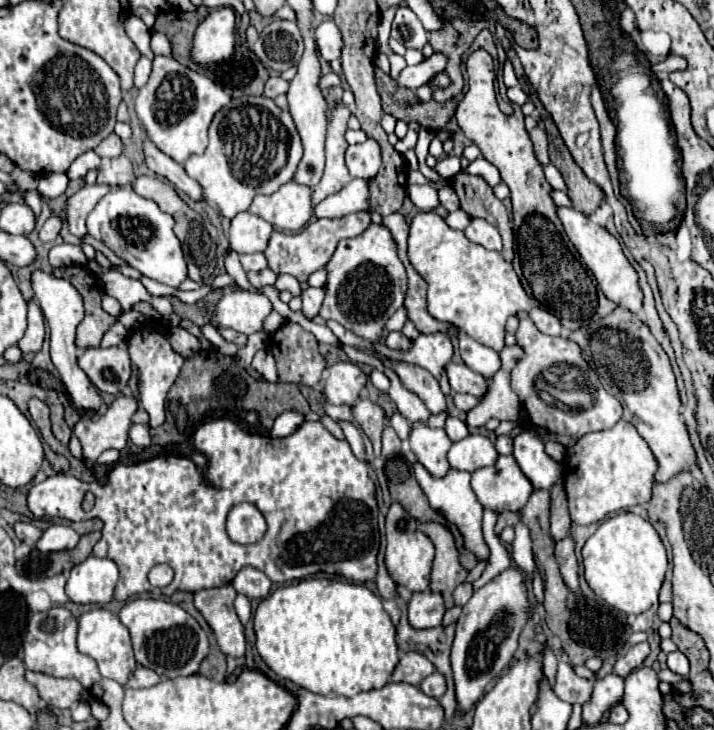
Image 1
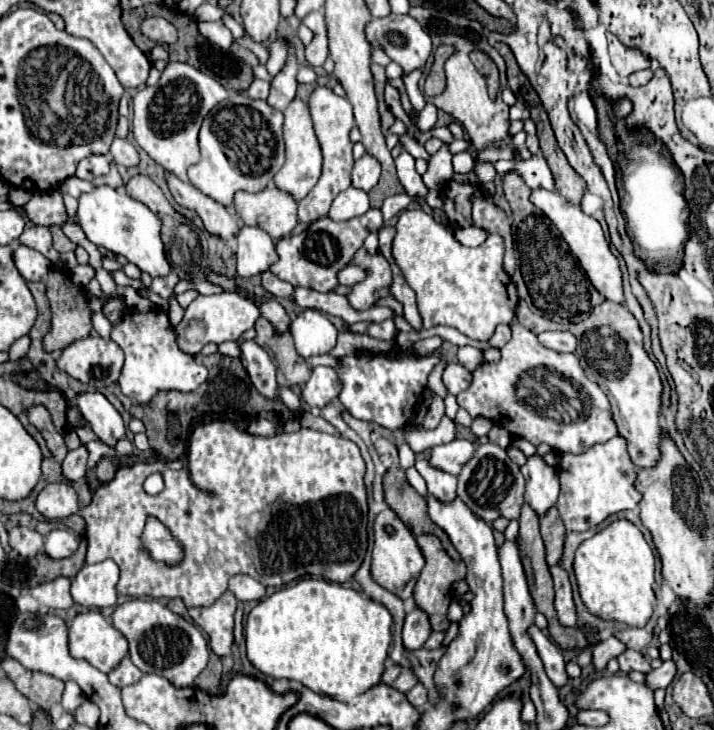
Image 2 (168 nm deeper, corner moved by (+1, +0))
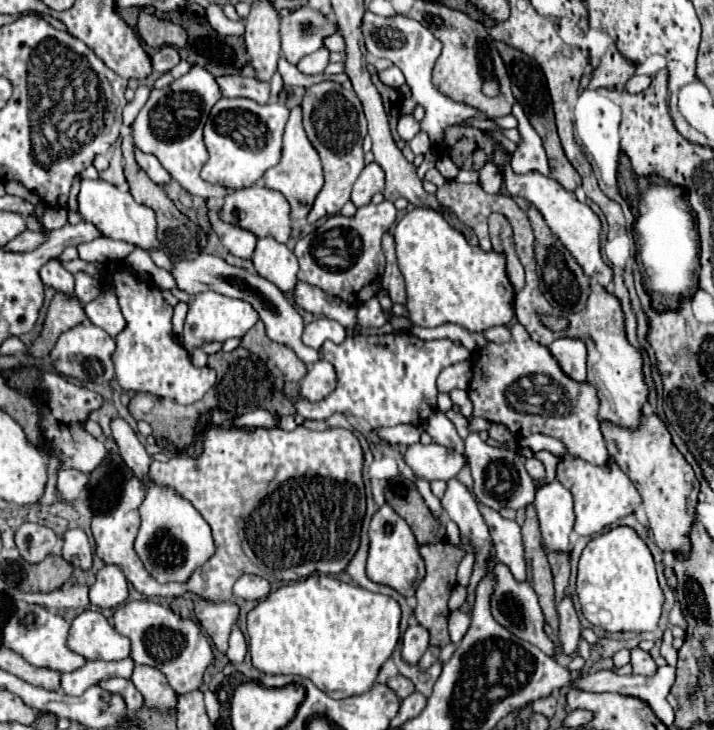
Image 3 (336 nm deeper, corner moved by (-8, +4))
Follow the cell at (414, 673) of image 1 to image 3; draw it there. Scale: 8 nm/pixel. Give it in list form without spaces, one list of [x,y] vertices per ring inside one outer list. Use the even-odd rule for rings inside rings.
[[[396,676],[396,678],[390,678],[388,680],[388,686],[396,692],[396,696],[400,700],[408,698],[412,692],[414,692],[414,684],[410,684],[410,680],[406,680],[404,676]]]

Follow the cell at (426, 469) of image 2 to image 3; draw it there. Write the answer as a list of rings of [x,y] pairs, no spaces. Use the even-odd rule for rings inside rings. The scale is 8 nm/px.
[[[456,478],[448,480],[448,490],[442,498],[442,506],[444,506],[446,516],[458,524],[462,536],[466,536],[474,548],[476,562],[474,562],[474,570],[470,576],[470,584],[468,584],[468,598],[464,604],[466,614],[472,614],[476,586],[486,576],[488,560],[492,556],[490,534],[488,534],[486,522],[482,520],[482,514],[478,512],[478,506],[474,504],[474,496],[468,492],[468,488],[462,488],[462,484],[458,484]]]

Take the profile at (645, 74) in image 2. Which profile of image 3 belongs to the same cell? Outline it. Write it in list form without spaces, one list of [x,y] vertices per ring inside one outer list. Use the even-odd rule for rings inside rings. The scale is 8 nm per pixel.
[[[634,74],[634,76],[626,82],[624,90],[630,92],[630,94],[638,94],[638,92],[646,90],[648,86],[650,86],[650,76],[638,76],[638,74]]]

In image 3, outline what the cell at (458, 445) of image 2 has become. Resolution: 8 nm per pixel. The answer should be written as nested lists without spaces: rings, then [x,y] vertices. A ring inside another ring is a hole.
[[[410,444],[404,452],[404,460],[410,466],[410,470],[424,478],[426,482],[432,480],[450,480],[460,470],[462,464],[466,464],[464,456],[458,456],[458,452],[444,448],[440,444]]]

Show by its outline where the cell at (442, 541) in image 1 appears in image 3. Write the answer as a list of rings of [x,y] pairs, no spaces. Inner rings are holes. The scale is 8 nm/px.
[[[438,542],[438,544],[426,544],[426,546],[420,546],[420,556],[426,564],[426,576],[424,580],[418,584],[416,588],[416,608],[414,608],[414,616],[416,616],[416,622],[420,626],[424,626],[428,632],[430,632],[430,646],[436,646],[436,648],[442,648],[450,642],[450,636],[446,632],[446,626],[448,626],[448,598],[450,598],[450,592],[452,588],[456,586],[456,568],[464,556],[464,550],[452,546],[450,542]]]

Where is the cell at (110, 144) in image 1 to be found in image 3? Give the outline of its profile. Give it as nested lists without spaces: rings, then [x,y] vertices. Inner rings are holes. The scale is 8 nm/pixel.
[[[136,150],[136,162],[140,164],[140,168],[150,176],[152,182],[156,182],[158,186],[166,186],[170,184],[170,174],[158,164],[158,160],[154,160],[154,156],[146,156],[144,152]]]

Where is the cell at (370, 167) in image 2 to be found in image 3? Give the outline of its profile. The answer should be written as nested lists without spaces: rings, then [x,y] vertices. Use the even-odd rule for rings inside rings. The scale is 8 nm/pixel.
[[[372,162],[362,170],[360,178],[356,180],[352,188],[352,202],[356,208],[360,208],[364,204],[370,204],[372,196],[382,190],[384,190],[384,172],[376,162]]]

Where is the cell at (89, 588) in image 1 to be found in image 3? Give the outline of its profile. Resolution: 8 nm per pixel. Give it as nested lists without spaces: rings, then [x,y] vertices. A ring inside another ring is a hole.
[[[108,564],[96,574],[96,582],[90,588],[90,604],[98,608],[116,608],[128,600],[128,580],[124,572]]]

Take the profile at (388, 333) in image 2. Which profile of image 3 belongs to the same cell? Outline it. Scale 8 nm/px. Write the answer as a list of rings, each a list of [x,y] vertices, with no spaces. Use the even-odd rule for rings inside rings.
[[[372,298],[366,304],[358,306],[358,326],[362,326],[362,328],[382,328],[386,322],[388,320],[384,316],[384,310],[382,310],[378,298]]]

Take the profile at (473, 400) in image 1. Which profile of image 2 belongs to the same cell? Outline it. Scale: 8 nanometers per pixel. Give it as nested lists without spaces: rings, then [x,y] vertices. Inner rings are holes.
[[[519,322],[511,324],[513,338],[501,348],[501,360],[497,364],[481,364],[473,372],[473,382],[471,386],[457,394],[457,404],[459,408],[465,408],[471,418],[485,416],[501,426],[505,426],[511,436],[519,436],[529,440],[533,446],[539,446],[541,442],[549,444],[553,450],[565,454],[565,452],[583,452],[591,444],[605,442],[617,434],[617,424],[611,414],[611,404],[607,394],[591,380],[587,380],[583,368],[579,366],[579,360],[575,354],[569,352],[555,352],[545,348],[537,336],[521,326]]]

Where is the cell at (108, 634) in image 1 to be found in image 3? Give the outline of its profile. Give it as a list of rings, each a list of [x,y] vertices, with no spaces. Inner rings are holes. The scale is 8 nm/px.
[[[84,610],[80,616],[74,618],[68,634],[68,648],[86,660],[106,660],[106,662],[118,662],[130,656],[130,640],[126,636],[118,634],[114,626],[96,610]]]

